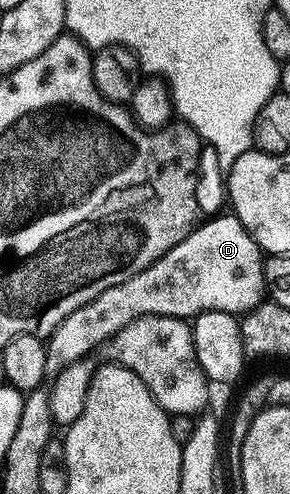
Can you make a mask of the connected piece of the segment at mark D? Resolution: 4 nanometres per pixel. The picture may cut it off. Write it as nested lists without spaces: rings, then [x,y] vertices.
[[[234,213],[200,222],[169,253],[141,269],[121,285],[105,289],[87,306],[69,313],[46,340],[48,364],[66,365],[82,360],[97,343],[106,342],[118,329],[142,315],[173,315],[187,319],[202,311],[224,311],[239,317],[264,302],[264,252]]]

